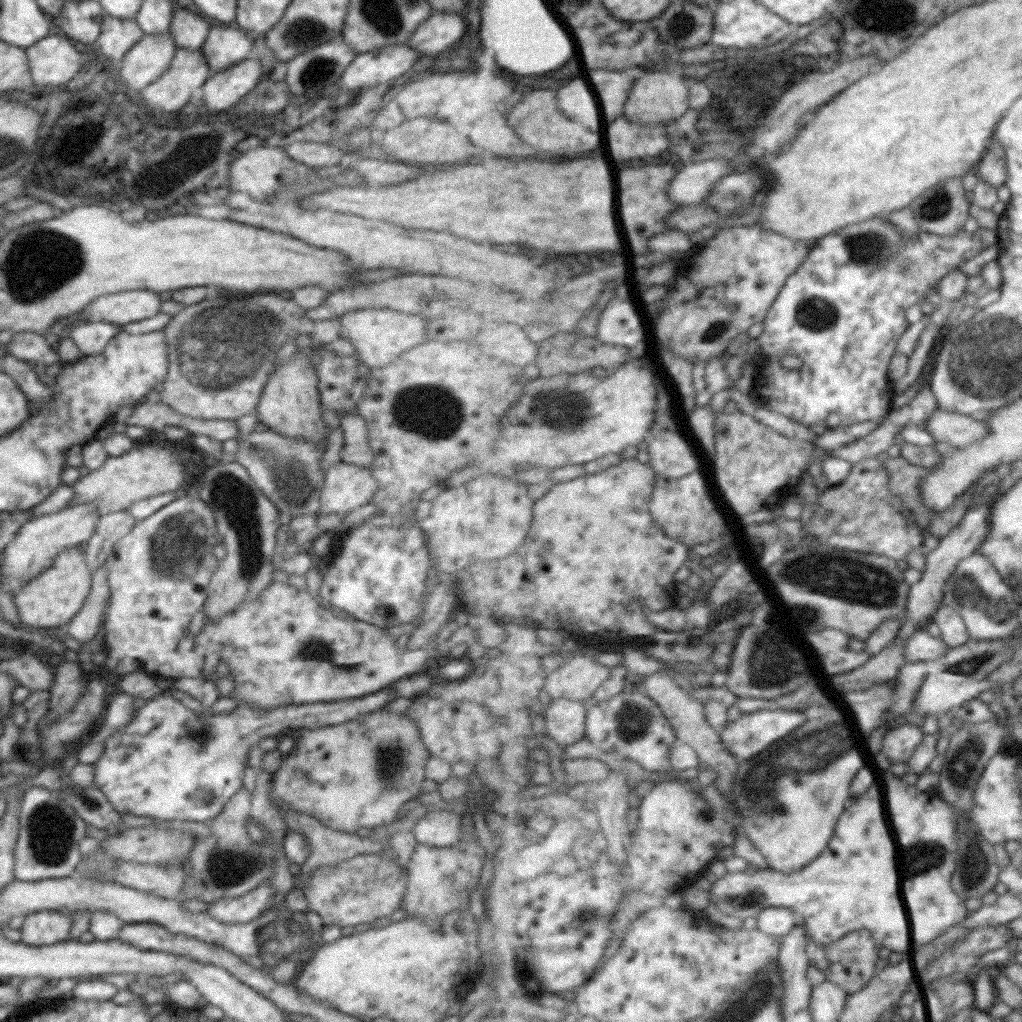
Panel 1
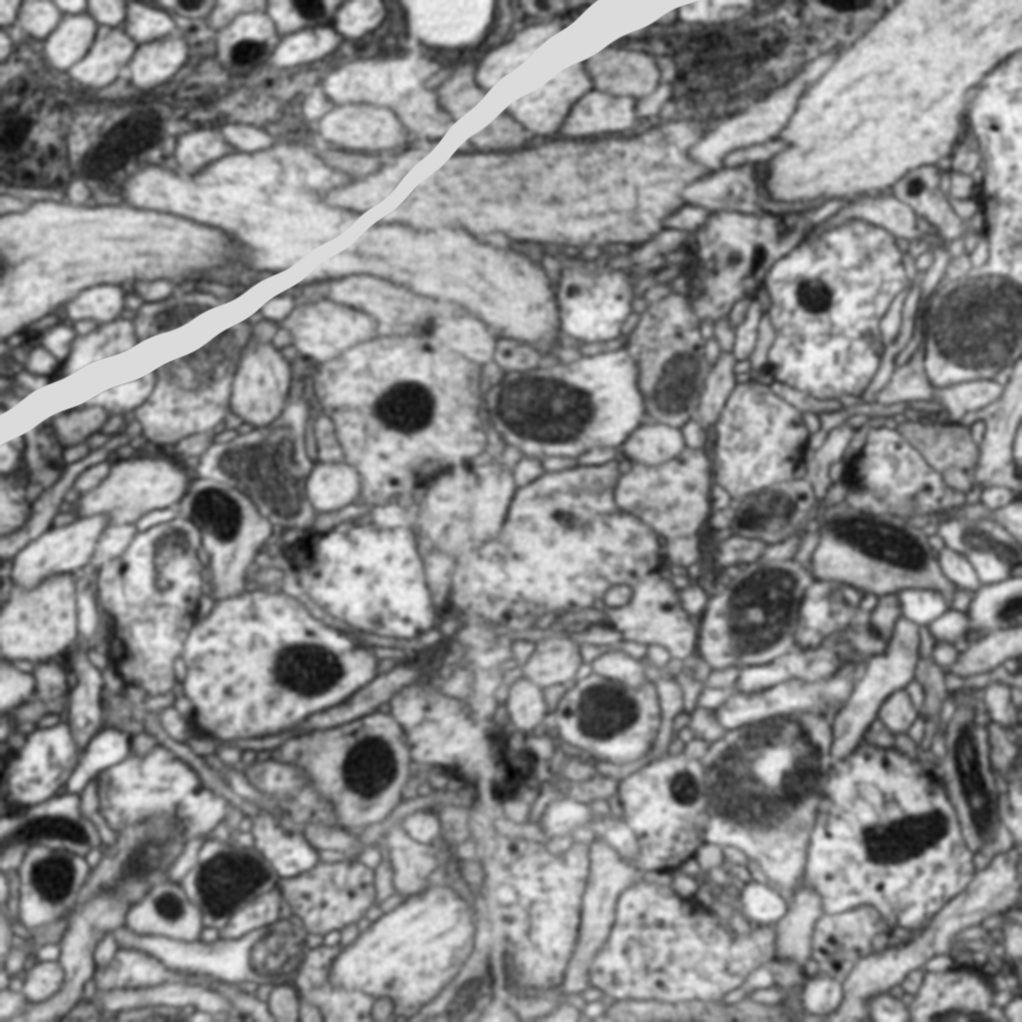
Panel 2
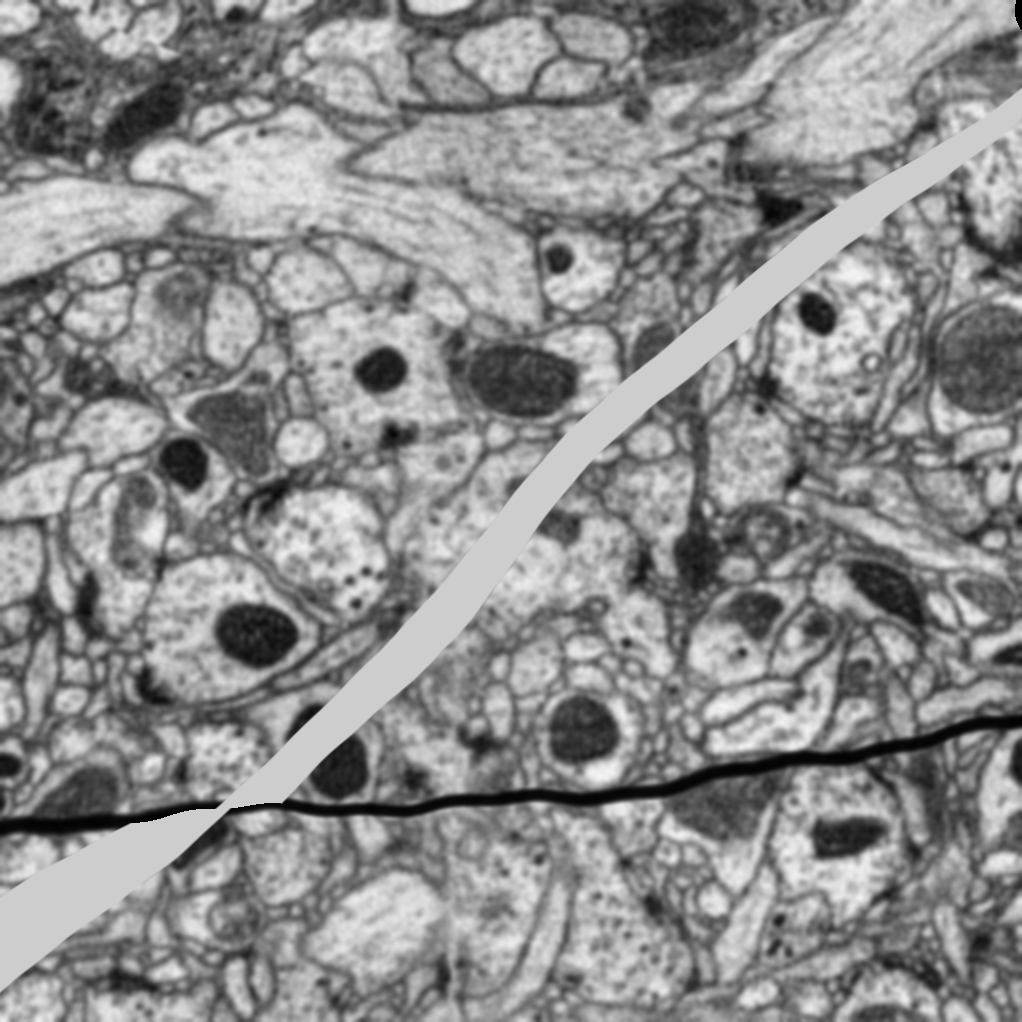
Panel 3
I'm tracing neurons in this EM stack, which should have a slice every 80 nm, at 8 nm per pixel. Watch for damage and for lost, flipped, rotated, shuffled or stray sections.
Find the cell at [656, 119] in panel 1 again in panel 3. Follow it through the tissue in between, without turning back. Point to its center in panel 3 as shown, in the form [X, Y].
[586, 37]

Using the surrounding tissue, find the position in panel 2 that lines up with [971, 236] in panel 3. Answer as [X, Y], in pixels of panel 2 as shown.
[995, 219]

